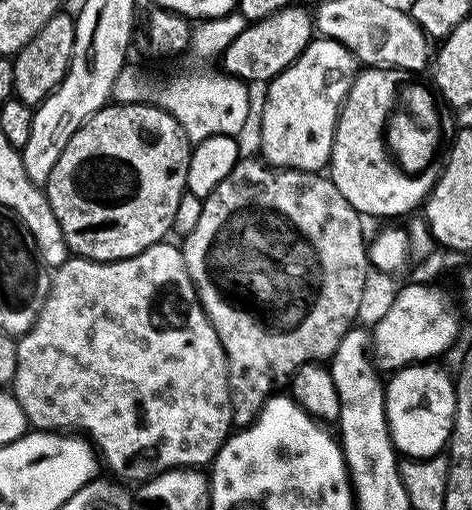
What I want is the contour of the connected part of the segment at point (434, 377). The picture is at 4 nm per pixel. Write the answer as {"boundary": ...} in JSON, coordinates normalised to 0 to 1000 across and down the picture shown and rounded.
{"boundary":[[[917,710],[867,714],[822,739],[816,757],[816,825],[833,876],[852,896],[909,902],[945,884],[964,820],[964,745]]]}

